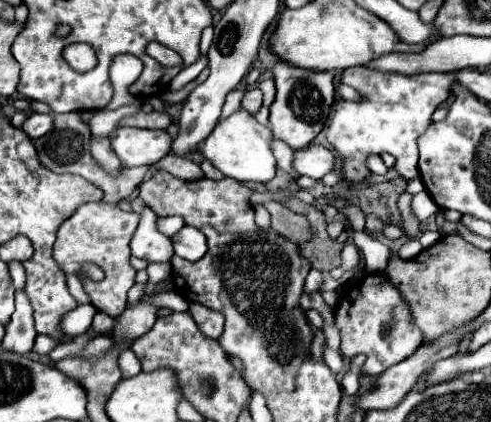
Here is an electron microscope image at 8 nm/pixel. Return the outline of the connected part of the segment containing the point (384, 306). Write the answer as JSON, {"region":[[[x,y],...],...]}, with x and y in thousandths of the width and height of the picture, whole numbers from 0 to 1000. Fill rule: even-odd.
{"region":[[[747,649],[739,664],[719,673],[699,706],[690,711],[690,735],[682,730],[682,768],[695,782],[695,834],[703,848],[719,848],[727,839],[743,839],[747,853],[739,863],[739,886],[743,891],[772,891],[780,886],[792,867],[825,853],[837,844],[862,810],[862,791],[845,768],[837,768],[837,744],[829,739],[829,725],[821,720],[821,706],[813,701],[813,687],[792,673],[792,664],[776,649]]]}

